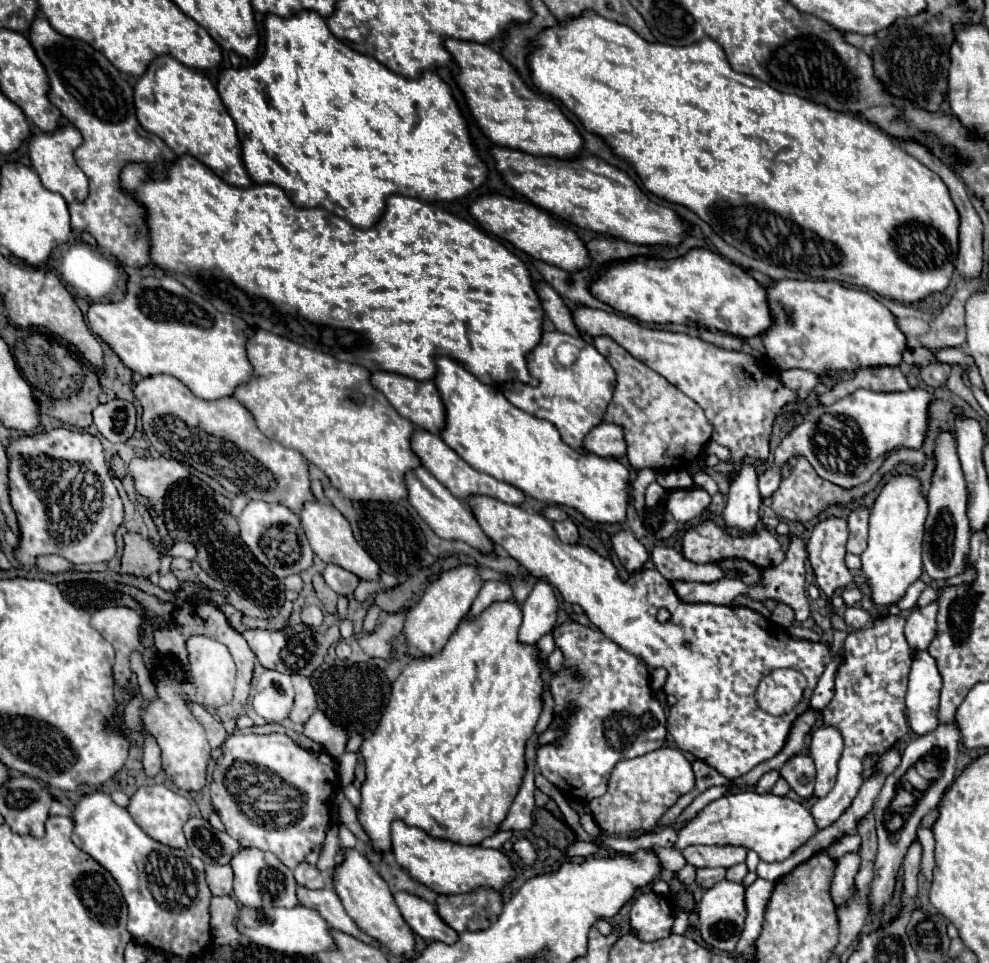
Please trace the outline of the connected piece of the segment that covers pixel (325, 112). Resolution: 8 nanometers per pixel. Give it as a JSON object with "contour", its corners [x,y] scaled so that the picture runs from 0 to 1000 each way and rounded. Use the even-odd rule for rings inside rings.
{"contour":[[[306,10],[302,15],[296,15],[292,19],[284,19],[278,15],[270,15],[266,21],[268,27],[268,42],[270,42],[270,52],[262,58],[260,66],[250,69],[250,71],[230,71],[221,77],[219,83],[219,96],[232,116],[232,120],[238,125],[240,131],[240,141],[244,147],[244,158],[246,158],[246,170],[250,174],[252,185],[258,191],[278,191],[286,195],[292,204],[292,208],[300,216],[327,216],[333,218],[361,237],[375,237],[377,228],[385,224],[385,216],[389,216],[389,208],[395,201],[405,201],[405,204],[416,204],[428,210],[446,210],[446,208],[462,208],[484,195],[490,185],[492,185],[492,172],[484,166],[472,137],[472,129],[466,120],[466,114],[462,106],[458,104],[456,91],[436,73],[426,75],[422,83],[414,83],[410,79],[401,79],[375,58],[363,56],[355,52],[351,46],[343,44],[331,29],[329,19],[323,17],[316,10]]]}

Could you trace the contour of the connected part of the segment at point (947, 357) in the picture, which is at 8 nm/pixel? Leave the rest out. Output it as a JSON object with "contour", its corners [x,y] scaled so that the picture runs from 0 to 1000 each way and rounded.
{"contour":[[[956,361],[956,363],[947,363],[947,366],[943,366],[945,368],[945,372],[949,374],[949,376],[958,376],[958,378],[966,378],[966,376],[972,376],[974,378],[974,372],[980,372],[974,363],[970,363],[970,361]]]}

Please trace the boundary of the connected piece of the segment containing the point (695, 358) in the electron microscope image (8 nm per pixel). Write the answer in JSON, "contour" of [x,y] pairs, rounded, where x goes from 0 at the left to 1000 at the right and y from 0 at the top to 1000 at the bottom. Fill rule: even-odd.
{"contour":[[[585,318],[585,320],[581,320],[577,324],[577,330],[579,330],[579,334],[581,334],[581,339],[585,341],[587,347],[596,347],[600,351],[602,349],[620,351],[640,372],[648,374],[658,384],[668,388],[674,397],[685,401],[691,409],[701,413],[713,426],[713,432],[721,440],[721,457],[739,467],[739,480],[749,480],[749,478],[774,480],[776,478],[776,474],[778,474],[778,453],[780,453],[784,432],[786,432],[786,428],[790,426],[792,420],[796,420],[798,415],[802,415],[806,411],[806,407],[800,405],[800,403],[790,401],[788,397],[784,397],[784,393],[780,388],[776,388],[771,382],[767,382],[767,378],[765,378],[765,374],[761,370],[751,368],[751,366],[725,361],[725,359],[721,359],[717,355],[711,355],[707,351],[699,351],[695,347],[660,343],[660,341],[648,339],[644,332],[640,332],[636,328],[628,328],[626,324],[612,324],[612,322],[604,322],[604,320]]]}

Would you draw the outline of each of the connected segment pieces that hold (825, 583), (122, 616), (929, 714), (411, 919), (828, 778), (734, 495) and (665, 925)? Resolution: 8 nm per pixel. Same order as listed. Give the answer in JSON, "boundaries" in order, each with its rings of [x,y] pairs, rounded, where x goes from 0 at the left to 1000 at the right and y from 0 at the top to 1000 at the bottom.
{"boundaries":[[[[842,536],[836,540],[830,540],[816,563],[816,575],[818,584],[824,592],[826,609],[840,619],[842,613],[854,611],[862,598],[854,588],[854,575],[856,575],[856,559],[858,548],[856,540],[850,536]]],[[[106,629],[94,636],[92,650],[116,673],[116,692],[114,700],[120,712],[128,712],[132,702],[130,677],[143,675],[141,669],[141,650],[143,638],[128,629]]],[[[925,677],[919,712],[917,712],[917,748],[925,762],[937,762],[947,756],[951,700],[947,687],[939,677]]],[[[401,926],[399,939],[403,941],[414,964],[420,970],[424,970],[426,974],[444,976],[450,980],[458,980],[462,976],[464,970],[444,953],[440,941],[434,939],[432,935],[424,933],[420,928],[414,928],[414,926]]],[[[828,752],[820,760],[818,783],[826,795],[826,814],[824,814],[826,829],[834,827],[842,818],[850,781],[852,781],[852,764],[844,754]]],[[[751,480],[749,488],[745,490],[743,498],[737,507],[737,519],[731,530],[731,538],[735,546],[743,546],[747,550],[759,552],[767,540],[767,525],[771,521],[765,498],[767,486],[763,482]]],[[[652,926],[640,937],[636,960],[646,968],[646,976],[660,978],[678,970],[680,945],[670,930]]]]}

